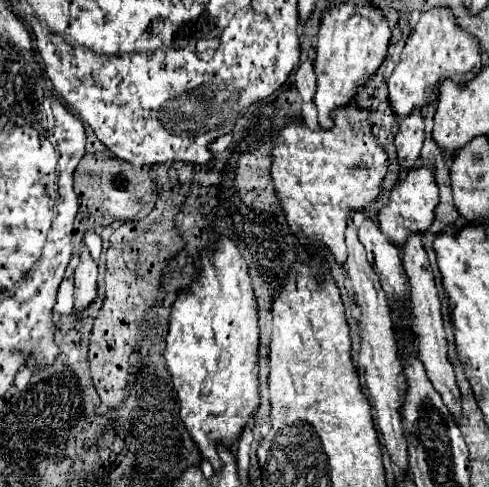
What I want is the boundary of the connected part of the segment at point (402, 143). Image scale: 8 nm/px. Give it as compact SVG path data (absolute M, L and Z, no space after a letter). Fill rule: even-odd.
M420 107L414 109L410 115L402 117L398 123L398 133L394 137L394 145L398 151L400 169L412 169L420 157L424 141L424 117Z

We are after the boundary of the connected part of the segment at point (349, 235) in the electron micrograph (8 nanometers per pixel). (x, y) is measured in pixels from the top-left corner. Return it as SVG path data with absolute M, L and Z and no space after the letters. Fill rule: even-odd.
M350 219L346 227L346 245L348 245L348 259L346 259L346 277L348 285L352 287L354 293L354 311L358 315L358 327L360 327L360 351L358 351L358 365L364 367L364 377L366 377L366 387L370 391L374 411L376 411L376 421L380 427L380 433L384 437L386 449L392 457L392 461L404 471L408 469L408 453L404 445L404 429L400 429L400 417L396 409L400 407L400 359L398 359L398 347L392 331L392 317L390 317L390 307L386 293L378 281L376 271L372 269L370 261L366 259L366 249L358 239L356 225Z

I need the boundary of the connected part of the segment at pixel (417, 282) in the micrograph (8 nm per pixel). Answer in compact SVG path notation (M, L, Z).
M416 231L412 233L406 243L400 247L402 251L402 267L404 267L404 275L408 279L410 285L410 295L408 295L408 303L410 303L410 315L412 315L412 329L416 333L416 343L418 343L418 353L420 353L420 361L424 361L424 369L434 385L434 389L444 397L444 403L448 405L448 409L452 411L454 417L460 417L460 391L456 385L456 377L454 377L454 367L450 365L448 357L446 357L446 333L442 327L442 313L440 313L440 299L434 287L434 275L432 275L432 267L428 263L426 251L422 247L422 233Z

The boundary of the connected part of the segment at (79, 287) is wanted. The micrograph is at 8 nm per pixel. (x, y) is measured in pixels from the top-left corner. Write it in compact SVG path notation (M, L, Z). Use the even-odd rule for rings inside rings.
M82 241L80 249L80 263L74 271L74 309L82 311L96 299L96 261L90 257L86 243Z

